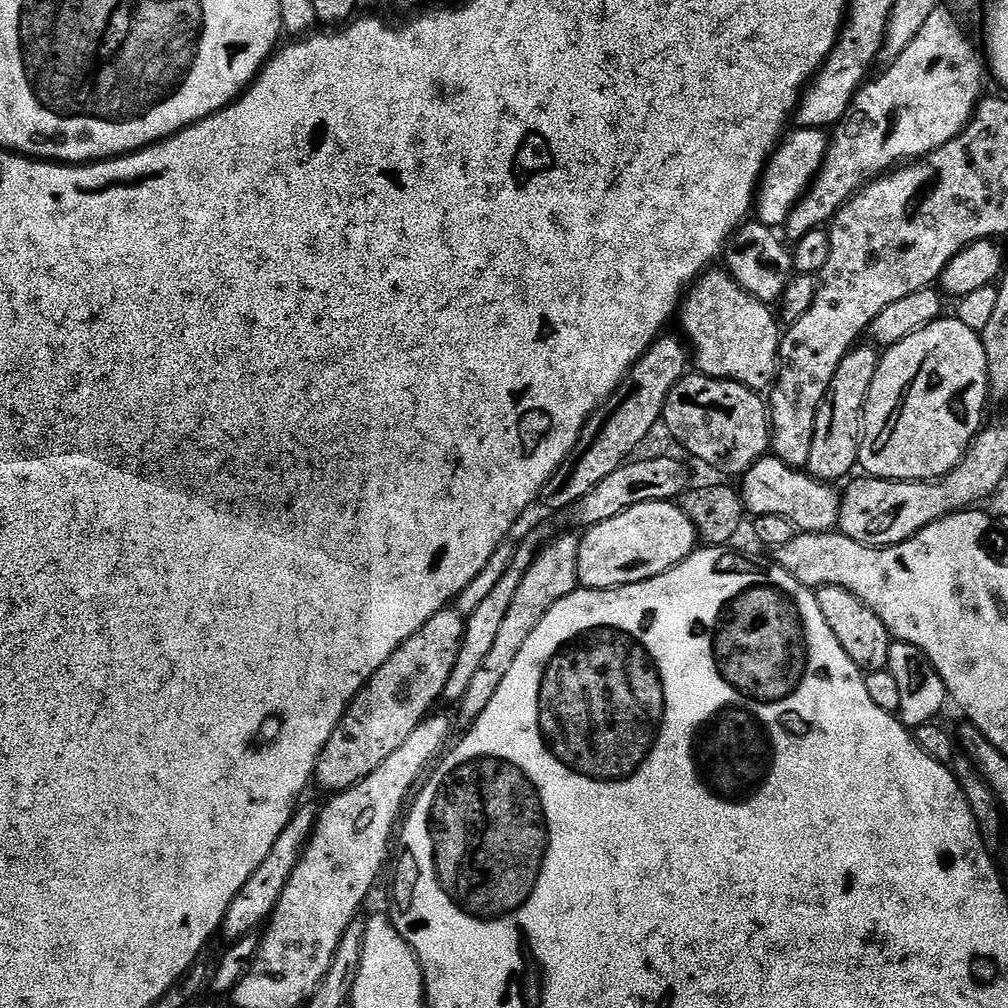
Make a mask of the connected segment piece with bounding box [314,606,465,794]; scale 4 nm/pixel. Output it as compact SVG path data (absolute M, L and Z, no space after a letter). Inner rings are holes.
M455 607L443 608L441 612L434 614L434 618L430 618L430 622L426 622L426 626L422 626L422 630L418 630L418 634L406 638L406 642L402 642L402 646L398 646L398 650L390 654L390 658L372 676L369 684L371 691L360 693L352 700L352 705L338 722L334 734L330 734L330 742L326 742L316 763L315 787L325 788L328 794L337 794L354 787L374 774L374 770L378 770L378 766L382 766L382 762L386 762L386 758L390 758L390 754L394 754L394 750L398 750L398 746L402 746L402 742L406 742L406 738L414 734L419 724L435 709L432 707L435 706L436 699L439 701L444 693L446 678L450 678L450 670L454 668L458 650L462 646L464 621L465 617Z

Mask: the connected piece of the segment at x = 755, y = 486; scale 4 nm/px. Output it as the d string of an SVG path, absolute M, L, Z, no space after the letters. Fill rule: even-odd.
M769 454L754 462L754 466L750 466L750 470L744 473L742 483L744 485L739 485L738 491L744 498L745 509L753 517L778 514L778 518L786 518L786 522L790 522L800 532L830 532L839 525L841 493L835 492L831 483L809 476L807 471L786 466L786 462L782 462L777 456Z

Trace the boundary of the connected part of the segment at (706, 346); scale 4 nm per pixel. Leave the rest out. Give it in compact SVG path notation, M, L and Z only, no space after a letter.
M715 271L705 272L685 291L678 309L679 331L694 349L695 371L710 378L733 380L753 390L771 389L776 378L782 335L777 313L742 290L727 271Z

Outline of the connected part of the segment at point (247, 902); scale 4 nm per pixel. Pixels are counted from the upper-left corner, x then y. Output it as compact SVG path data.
M301 803L292 813L286 830L282 830L282 834L278 834L278 838L274 842L274 846L270 846L270 854L266 854L266 859L258 865L258 870L254 870L254 874L250 874L250 878L246 878L246 886L242 886L242 890L238 890L234 902L226 910L219 931L221 937L225 936L225 941L231 942L243 936L253 935L272 915L282 890L286 890L286 882L290 882L292 868L300 859L304 845L307 844L308 838L312 834L317 815L317 805L304 803Z

